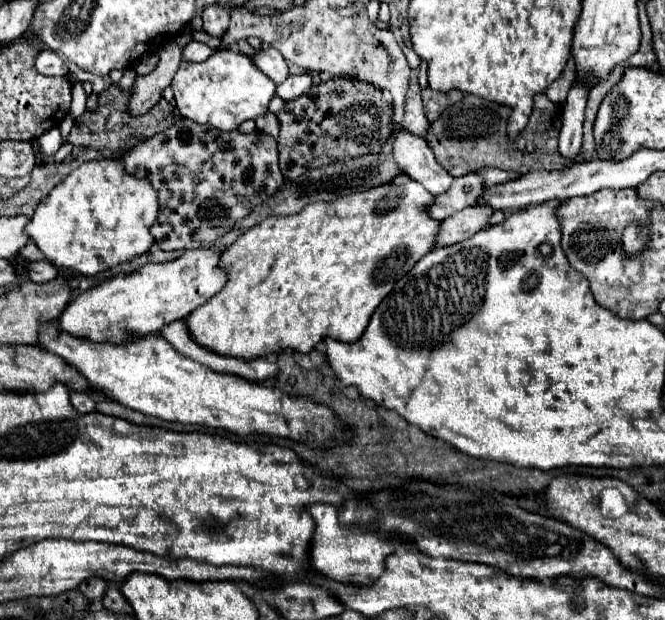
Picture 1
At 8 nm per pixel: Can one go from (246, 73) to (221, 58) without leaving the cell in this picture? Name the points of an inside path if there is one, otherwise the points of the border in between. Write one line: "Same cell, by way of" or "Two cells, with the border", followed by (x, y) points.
Same cell, by way of (230, 69)

